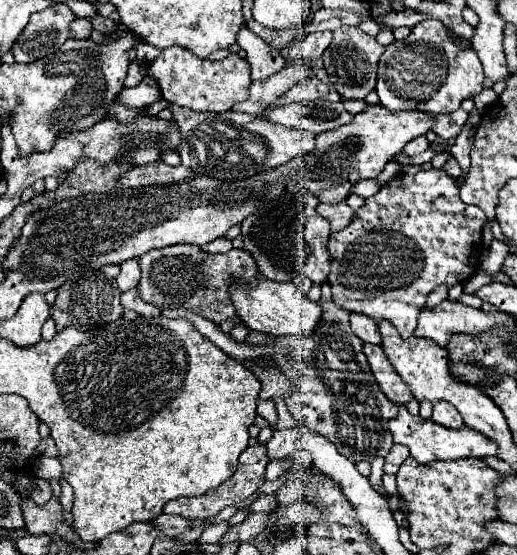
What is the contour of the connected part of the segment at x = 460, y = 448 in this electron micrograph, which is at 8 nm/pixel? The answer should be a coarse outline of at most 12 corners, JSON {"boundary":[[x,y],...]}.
{"boundary":[[400,406],[396,444],[428,464],[498,456],[472,428],[444,428]]}

